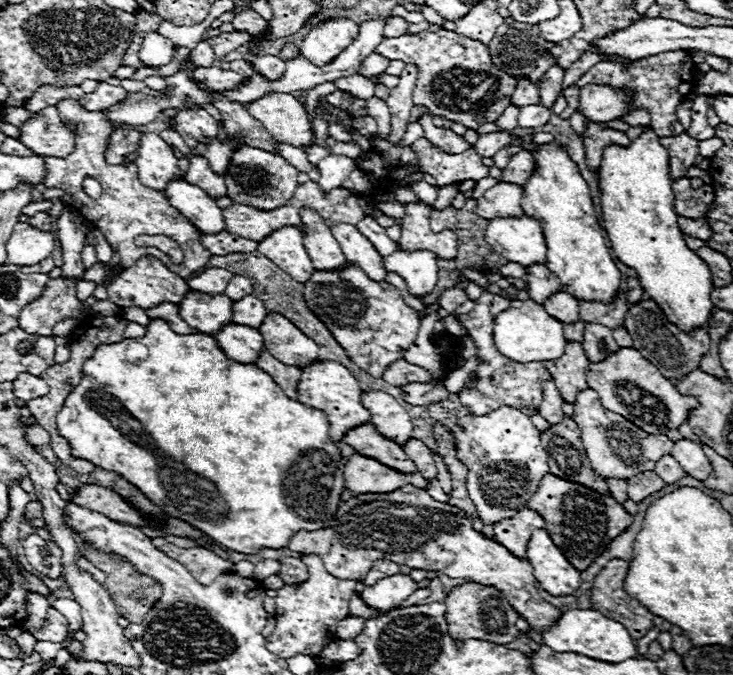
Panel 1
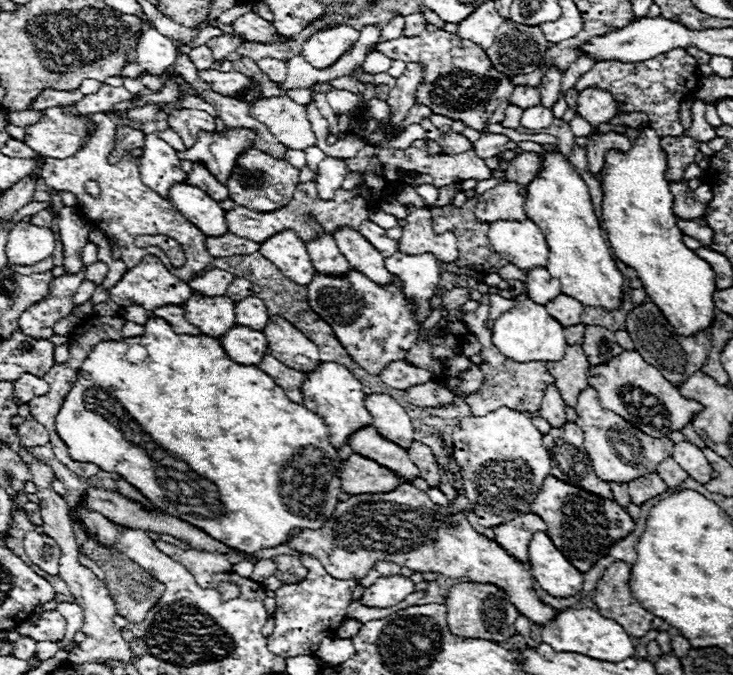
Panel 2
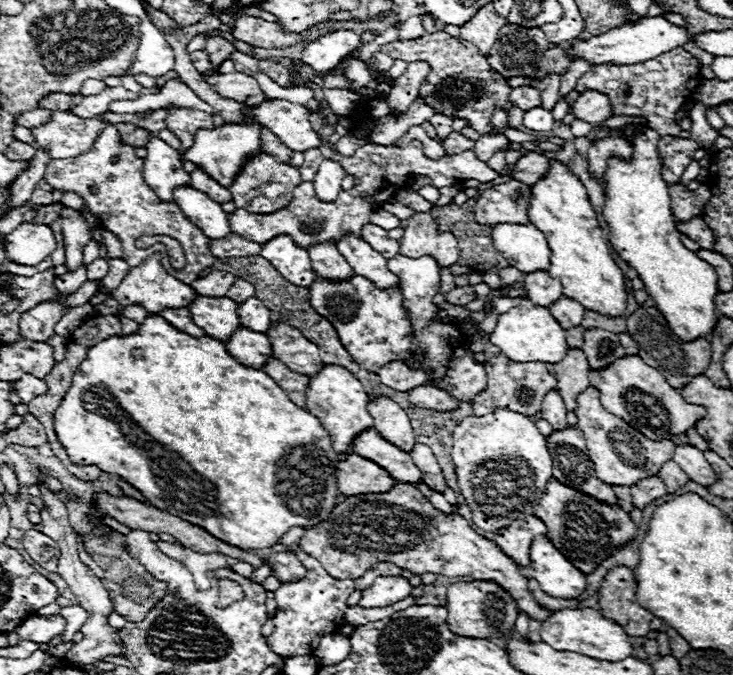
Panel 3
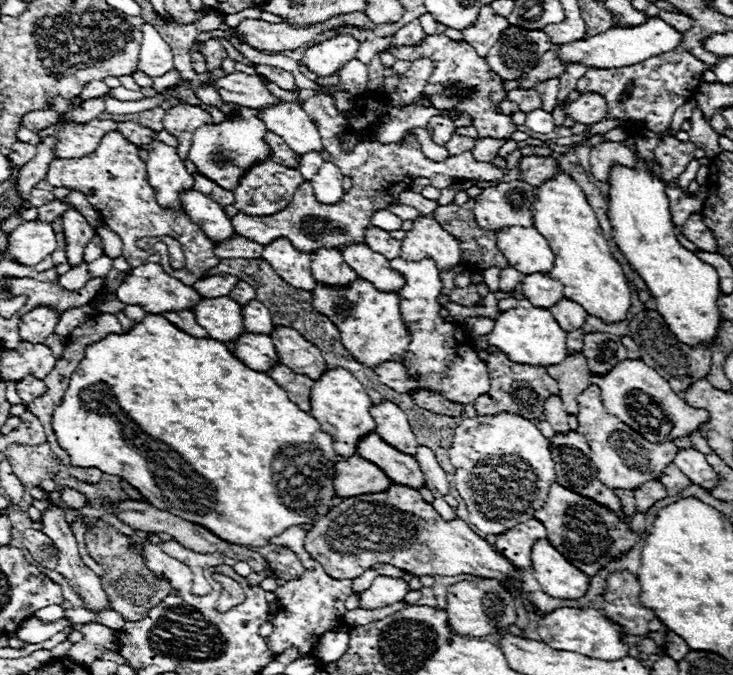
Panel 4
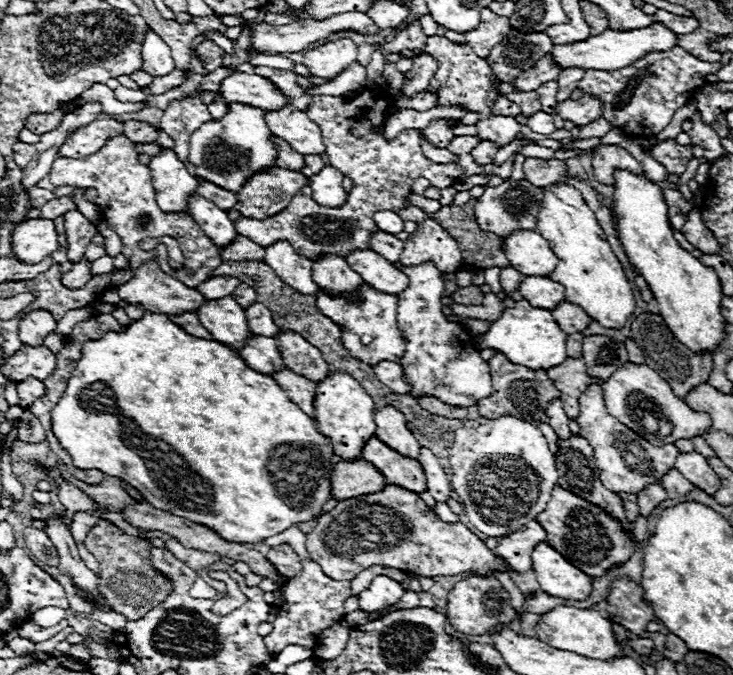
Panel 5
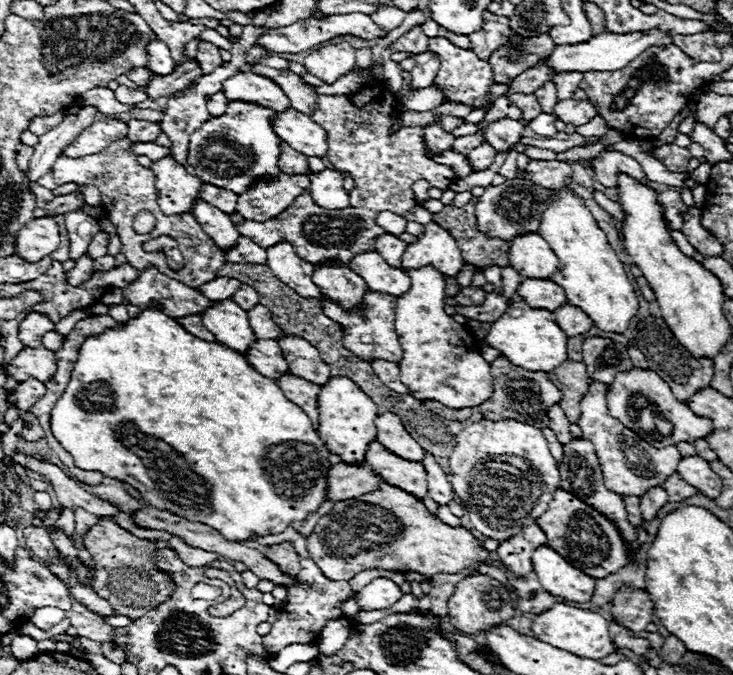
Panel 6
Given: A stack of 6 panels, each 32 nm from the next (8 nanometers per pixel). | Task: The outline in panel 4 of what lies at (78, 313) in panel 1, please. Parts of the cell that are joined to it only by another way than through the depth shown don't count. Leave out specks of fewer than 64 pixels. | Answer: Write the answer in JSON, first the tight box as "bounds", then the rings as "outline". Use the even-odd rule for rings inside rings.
{"bounds":[20,262,90,342],"outline":[[[82,262],[82,264],[78,264],[76,268],[72,268],[72,270],[68,270],[66,274],[62,274],[62,276],[58,278],[58,284],[60,284],[60,288],[64,288],[64,290],[78,290],[78,288],[82,288],[88,280],[90,280],[90,276],[88,276],[88,264]],[[38,306],[20,318],[20,338],[26,342],[44,342],[54,334],[54,326],[60,314],[54,308]]]}

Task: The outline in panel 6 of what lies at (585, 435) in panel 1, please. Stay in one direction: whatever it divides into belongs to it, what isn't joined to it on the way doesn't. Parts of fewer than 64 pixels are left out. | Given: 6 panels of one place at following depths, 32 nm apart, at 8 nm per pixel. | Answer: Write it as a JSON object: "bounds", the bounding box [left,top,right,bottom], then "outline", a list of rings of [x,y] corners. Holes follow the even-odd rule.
{"bounds":[578,382,680,496],"outline":[[[600,382],[590,384],[588,392],[582,396],[580,402],[580,418],[578,426],[582,428],[582,438],[590,440],[594,444],[604,486],[608,490],[616,490],[616,494],[628,494],[628,496],[640,496],[650,486],[662,486],[664,478],[668,474],[676,472],[676,464],[680,458],[680,452],[676,446],[666,448],[654,448],[646,440],[642,440],[636,432],[626,428],[620,420],[612,418],[606,408],[606,386]]]}

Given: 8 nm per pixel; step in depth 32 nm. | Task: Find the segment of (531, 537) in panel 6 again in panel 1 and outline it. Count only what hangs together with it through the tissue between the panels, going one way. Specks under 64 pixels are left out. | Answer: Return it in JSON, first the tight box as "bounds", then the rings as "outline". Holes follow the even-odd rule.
{"bounds":[492,508,546,558],"outline":[[[520,508],[516,512],[516,516],[504,518],[502,522],[492,524],[494,540],[498,540],[502,546],[506,546],[514,556],[526,558],[526,546],[528,546],[530,534],[538,526],[546,526],[544,518],[530,508]]]}

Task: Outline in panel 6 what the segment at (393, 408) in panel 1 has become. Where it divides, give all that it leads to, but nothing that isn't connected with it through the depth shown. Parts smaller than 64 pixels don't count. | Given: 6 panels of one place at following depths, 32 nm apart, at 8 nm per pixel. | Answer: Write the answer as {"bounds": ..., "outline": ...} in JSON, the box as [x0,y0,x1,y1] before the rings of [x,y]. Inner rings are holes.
{"bounds":[376,412,422,462],"outline":[[[394,412],[378,414],[376,428],[378,428],[376,438],[378,438],[378,442],[382,442],[382,446],[390,446],[390,450],[394,450],[394,454],[402,454],[402,458],[410,458],[412,462],[422,460],[422,448],[404,428],[402,418],[398,414],[394,414]]]}

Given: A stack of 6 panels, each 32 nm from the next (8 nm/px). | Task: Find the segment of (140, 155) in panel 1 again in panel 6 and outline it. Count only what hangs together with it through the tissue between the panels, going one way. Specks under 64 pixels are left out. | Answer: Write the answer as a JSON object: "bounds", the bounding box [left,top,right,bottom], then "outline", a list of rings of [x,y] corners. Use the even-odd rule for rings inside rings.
{"bounds":[150,154,202,214],"outline":[[[172,154],[152,162],[150,170],[156,176],[160,210],[164,214],[190,212],[194,198],[198,198],[202,180],[196,176],[190,176],[186,168],[174,160]]]}

